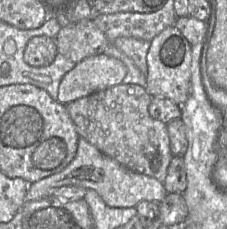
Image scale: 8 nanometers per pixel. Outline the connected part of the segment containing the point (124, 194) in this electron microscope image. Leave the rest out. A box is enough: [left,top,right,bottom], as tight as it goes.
[24,137,167,208]

